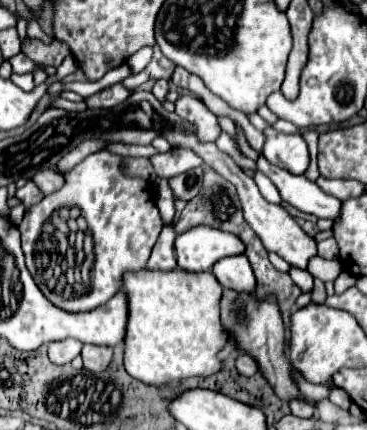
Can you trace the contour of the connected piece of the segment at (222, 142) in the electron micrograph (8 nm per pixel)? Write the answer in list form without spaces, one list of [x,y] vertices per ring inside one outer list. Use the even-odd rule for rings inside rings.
[[[220,132],[220,136],[216,138],[216,146],[220,148],[220,150],[224,150],[226,154],[230,154],[234,160],[236,160],[236,164],[238,166],[242,166],[244,168],[243,170],[246,172],[246,174],[249,174],[251,177],[254,176],[254,171],[246,168],[254,168],[254,162],[250,160],[250,158],[246,158],[240,150],[238,150],[238,146],[236,146],[236,142],[234,142],[234,138],[228,134],[228,132]],[[250,172],[250,173],[249,173]]]

